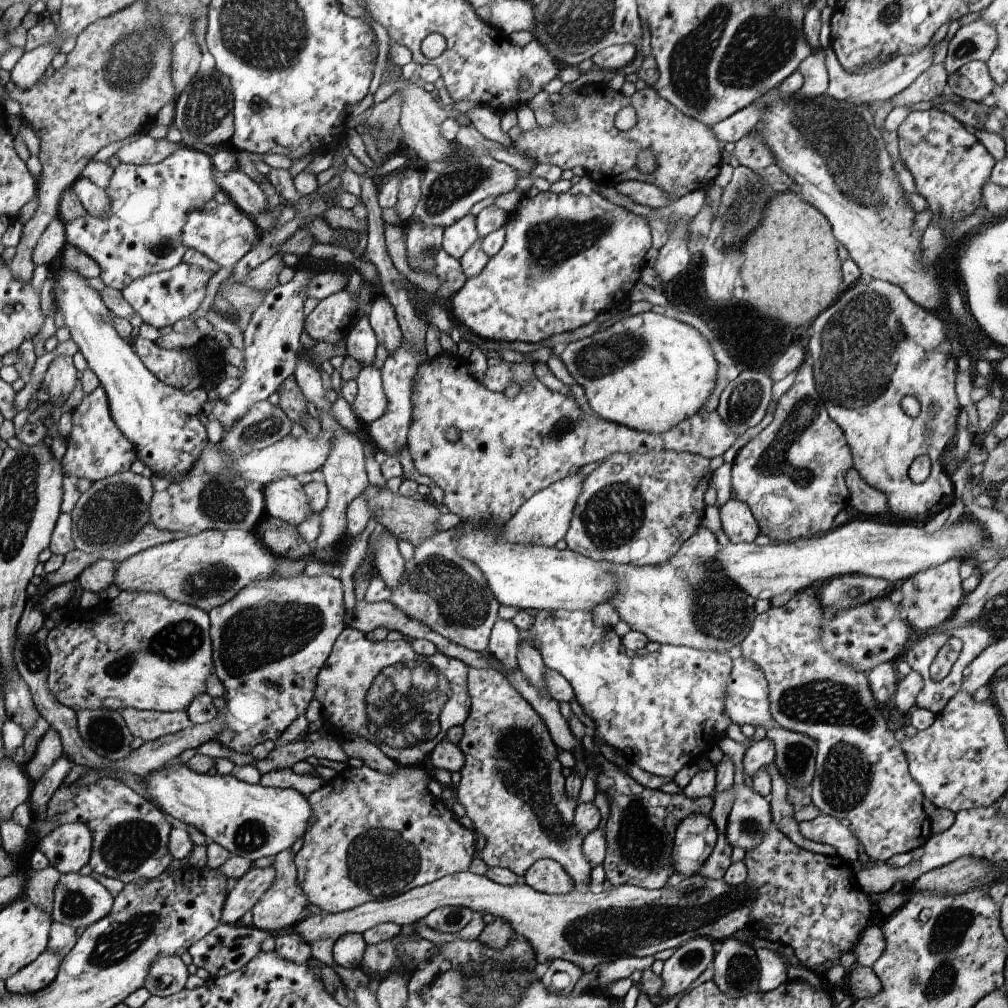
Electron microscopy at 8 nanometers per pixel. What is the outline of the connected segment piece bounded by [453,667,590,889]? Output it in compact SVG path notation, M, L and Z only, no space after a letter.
M468 667L467 689L471 700L470 714L468 720L463 724L464 736L460 740L459 747L462 749L464 756L464 766L460 772L460 782L457 787L453 788L454 798L462 804L466 810L466 816L474 823L473 831L478 836L482 835L485 839L484 850L482 850L481 859L489 868L506 868L517 873L520 878L527 875L527 872L535 866L538 860L552 859L563 865L567 870L568 876L572 878L573 884L578 889L579 886L588 886L590 884L590 864L586 860L583 853L582 834L576 830L574 824L575 809L577 802L574 798L570 798L566 789L566 777L562 773L562 764L558 760L559 749L555 744L554 738L551 736L551 731L543 717L532 708L531 703L515 688L512 688L512 683L502 675L499 671L493 668L477 669Z

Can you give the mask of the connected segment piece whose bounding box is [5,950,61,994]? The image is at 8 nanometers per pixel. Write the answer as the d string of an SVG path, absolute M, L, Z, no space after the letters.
M46 950L34 962L5 980L5 986L12 994L36 994L52 984L58 974L60 962L60 956Z

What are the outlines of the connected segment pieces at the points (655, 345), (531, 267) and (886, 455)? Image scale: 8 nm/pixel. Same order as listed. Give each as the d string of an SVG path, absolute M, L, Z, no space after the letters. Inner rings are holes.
M653 311L624 317L606 328L606 330L596 331L589 337L568 343L559 358L564 363L564 366L566 366L566 370L568 370L570 376L574 378L574 382L577 382L584 389L588 404L598 416L616 425L621 424L640 432L652 434L668 432L668 430L676 428L680 422L688 420L690 416L696 416L702 410L704 404L708 402L708 398L712 396L712 392L716 388L716 380L718 380L716 378L716 358L714 358L714 352L712 352L712 346L708 344L708 340L693 326L692 328L686 326L686 322L676 322L676 319Z
M587 175L582 177L577 184L572 185L570 190L564 194L557 195L550 191L533 191L521 198L517 207L510 213L509 219L506 221L506 240L504 241L504 246L494 256L489 258L480 274L467 278L464 287L460 288L460 291L456 292L456 295L453 295L447 303L452 316L456 318L456 323L461 328L473 335L479 336L485 341L540 343L554 334L574 330L579 326L592 322L600 312L604 312L606 308L612 308L612 304L616 302L616 294L618 294L618 302L624 300L628 304L632 300L632 286L640 280L640 272L644 268L644 256L646 256L646 252L650 250L650 247L653 246L652 226L644 220L643 216L628 212L626 208L610 203L608 199L597 193L594 187L594 182Z
M862 277L855 285L852 285L842 296L840 300L836 300L826 312L822 312L814 324L812 324L812 338L808 342L808 350L810 350L810 356L814 358L814 380L816 384L816 390L818 390L818 396L826 406L826 410L830 415L830 418L838 424L838 426L844 432L846 437L848 448L852 453L853 466L856 468L856 472L860 474L860 479L864 480L866 484L869 484L872 488L879 490L882 494L887 496L888 510L892 514L897 514L903 518L913 519L917 516L923 516L931 518L932 516L942 512L944 508L952 506L955 499L954 487L952 485L951 477L947 473L945 467L942 467L942 452L946 448L946 442L952 439L957 434L958 428L958 414L961 411L958 397L956 396L956 374L958 368L955 363L955 357L948 355L946 352L938 352L938 346L942 344L944 340L944 328L940 320L933 319L933 313L927 311L924 307L919 307L912 302L910 298L901 290L899 286L895 284L880 280L870 279ZM910 394L915 396L921 405L921 411L917 417L908 416L902 409L900 402L902 398ZM930 406L940 406L936 412L930 412ZM918 456L930 456L932 460L932 470L930 476L926 478L922 484L914 484L910 478L908 478L908 470L912 466L912 462L918 458Z

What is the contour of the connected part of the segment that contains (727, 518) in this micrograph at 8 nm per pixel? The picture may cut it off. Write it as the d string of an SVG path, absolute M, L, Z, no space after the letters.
M728 500L719 508L721 529L732 543L750 543L760 534L751 508L740 500Z

